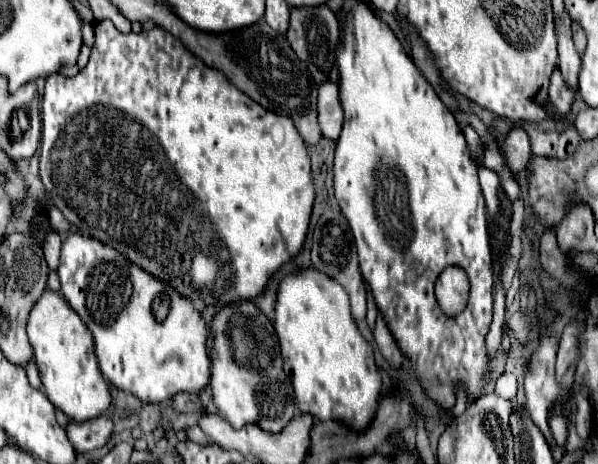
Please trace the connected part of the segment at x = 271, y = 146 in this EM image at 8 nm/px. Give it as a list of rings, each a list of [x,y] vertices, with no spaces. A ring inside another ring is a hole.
[[[100,21],[94,25],[94,47],[90,51],[90,61],[74,77],[64,77],[60,73],[50,75],[44,87],[42,99],[42,147],[40,147],[40,177],[54,203],[64,217],[76,225],[84,235],[110,245],[120,255],[128,257],[134,265],[148,271],[156,279],[174,287],[180,295],[190,301],[202,301],[204,305],[226,305],[236,299],[254,299],[268,283],[270,275],[288,259],[298,255],[304,245],[308,221],[314,203],[314,187],[310,177],[310,157],[306,145],[286,117],[278,117],[266,111],[256,101],[250,101],[240,89],[228,85],[226,77],[218,69],[210,69],[204,61],[194,57],[174,35],[154,27],[154,31],[142,33],[120,33],[112,21]],[[210,257],[212,273],[198,273],[200,259]]]

